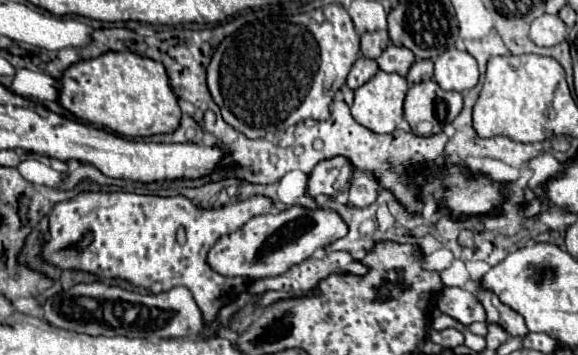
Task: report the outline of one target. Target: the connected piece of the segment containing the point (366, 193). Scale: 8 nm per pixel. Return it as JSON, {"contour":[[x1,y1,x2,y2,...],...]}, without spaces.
{"contour":[[360,173,360,175,352,177,346,205,364,209,370,203,374,203,376,197,378,197,378,183,374,181,372,173]]}

